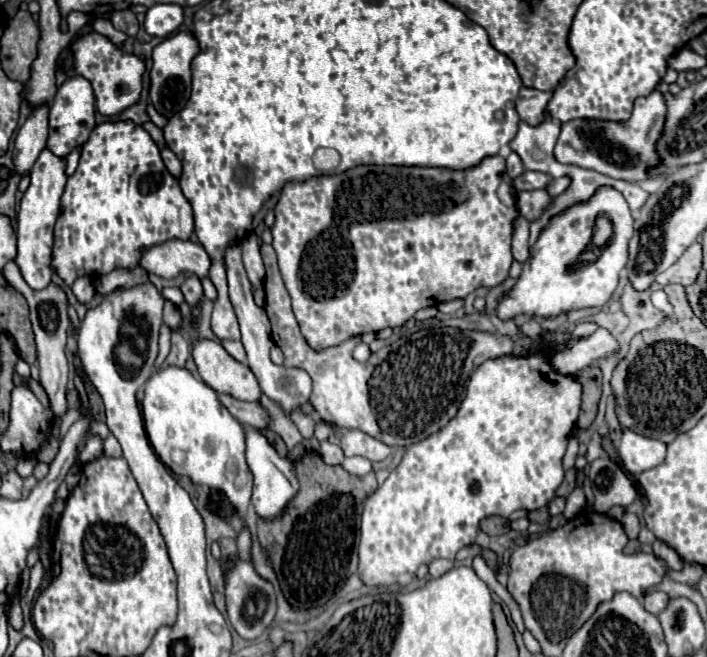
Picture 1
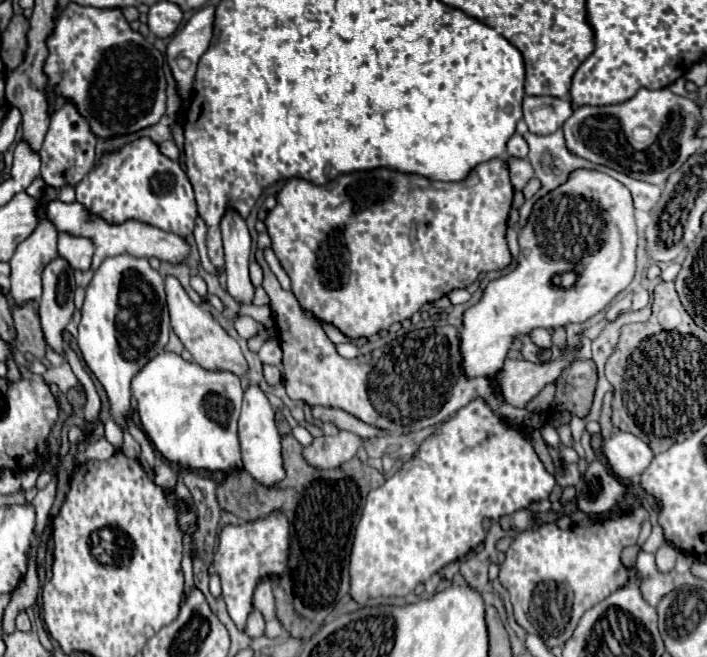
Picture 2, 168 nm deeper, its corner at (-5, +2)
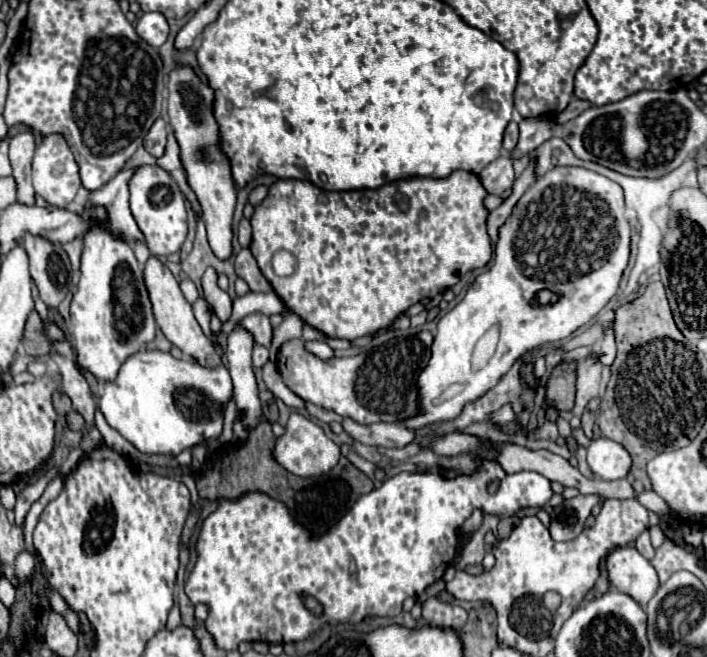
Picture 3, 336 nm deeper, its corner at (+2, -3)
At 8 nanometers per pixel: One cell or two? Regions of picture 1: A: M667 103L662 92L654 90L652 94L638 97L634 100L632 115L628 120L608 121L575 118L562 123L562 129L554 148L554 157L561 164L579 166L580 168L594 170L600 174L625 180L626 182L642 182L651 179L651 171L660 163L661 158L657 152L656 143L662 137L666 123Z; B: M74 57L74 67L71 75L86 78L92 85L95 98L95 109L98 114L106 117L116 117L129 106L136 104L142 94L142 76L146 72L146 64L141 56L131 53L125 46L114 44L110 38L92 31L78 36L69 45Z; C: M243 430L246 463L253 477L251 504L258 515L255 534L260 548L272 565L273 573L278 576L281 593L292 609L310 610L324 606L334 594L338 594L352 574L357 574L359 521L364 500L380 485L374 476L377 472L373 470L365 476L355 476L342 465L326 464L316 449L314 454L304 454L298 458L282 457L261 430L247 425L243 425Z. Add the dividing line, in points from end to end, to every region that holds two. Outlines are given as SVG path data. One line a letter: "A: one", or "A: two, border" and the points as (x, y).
A: one
B: one
C: two, border (292, 459), (292, 465), (298, 482), (296, 493), (275, 517), (258, 517)

